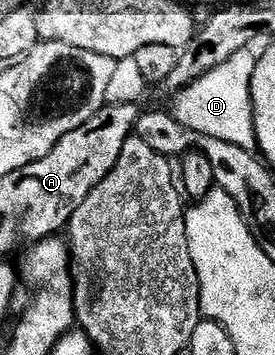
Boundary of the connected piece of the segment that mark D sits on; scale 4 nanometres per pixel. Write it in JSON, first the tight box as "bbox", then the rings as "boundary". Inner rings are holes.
{"bbox":[170,47,258,152],"boundary":[[[251,47],[238,50],[234,58],[226,58],[222,66],[214,66],[214,70],[175,93],[170,105],[173,118],[186,122],[188,128],[199,136],[222,138],[222,142],[234,142],[234,146],[242,146],[242,150],[256,152],[256,131],[252,121],[252,79],[258,56],[252,51]]]}

